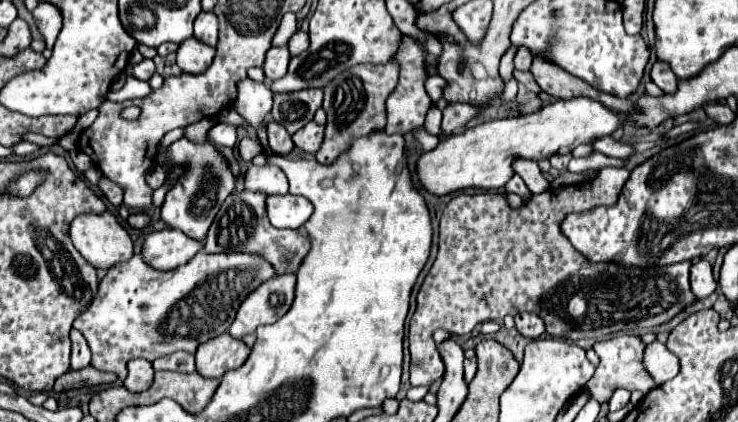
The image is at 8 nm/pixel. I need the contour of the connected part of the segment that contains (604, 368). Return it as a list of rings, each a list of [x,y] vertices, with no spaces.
[[[620,335],[620,337],[612,337],[608,341],[600,341],[594,345],[594,351],[600,357],[600,365],[596,367],[596,373],[592,375],[592,379],[586,383],[586,389],[600,404],[607,403],[614,391],[620,387],[628,389],[628,391],[638,389],[642,393],[648,393],[656,387],[652,377],[642,367],[644,347],[646,345],[636,335]]]

